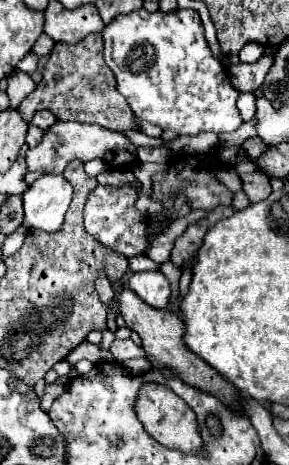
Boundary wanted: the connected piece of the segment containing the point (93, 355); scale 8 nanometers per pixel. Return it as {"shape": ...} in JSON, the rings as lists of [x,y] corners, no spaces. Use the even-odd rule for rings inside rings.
{"shape":[[[82,342],[80,346],[76,346],[68,356],[66,360],[70,364],[76,364],[78,360],[90,360],[92,364],[98,364],[98,362],[115,362],[114,356],[110,351],[101,349],[98,345],[90,342]]]}

